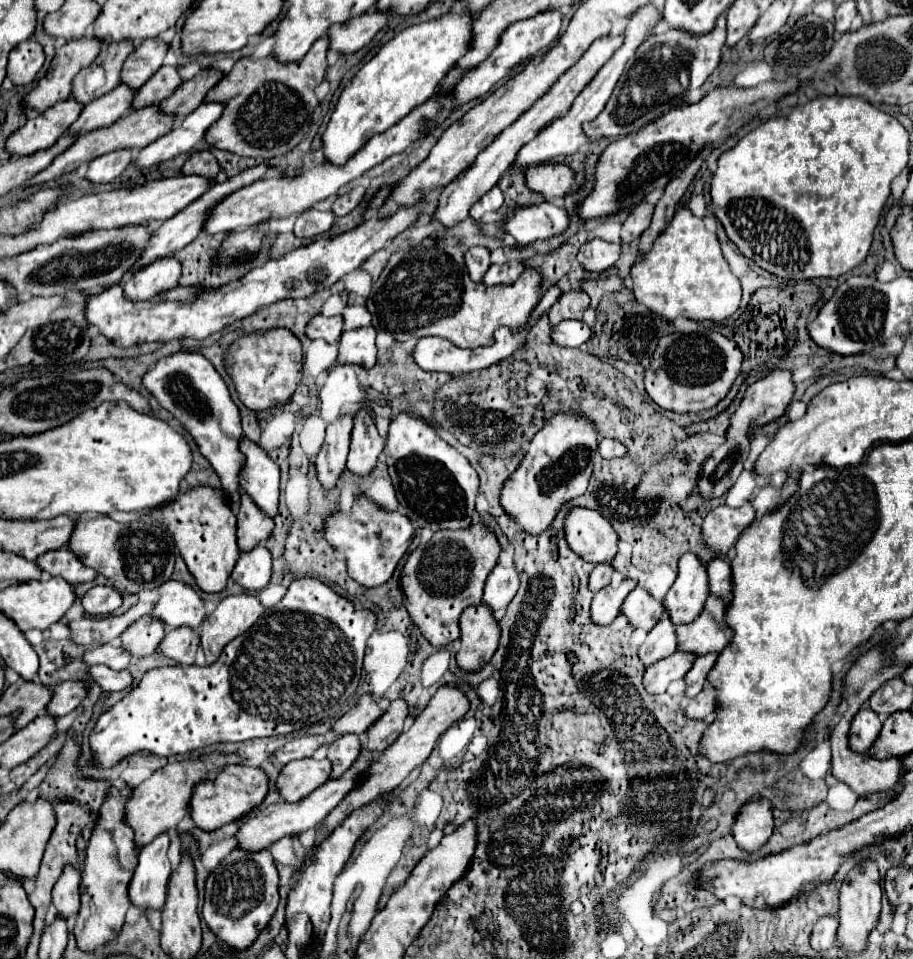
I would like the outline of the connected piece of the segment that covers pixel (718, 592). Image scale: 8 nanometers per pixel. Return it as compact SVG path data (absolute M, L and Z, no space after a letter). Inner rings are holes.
M721 556L709 562L707 576L709 576L709 588L713 596L727 598L731 594L731 568L729 562L725 562Z

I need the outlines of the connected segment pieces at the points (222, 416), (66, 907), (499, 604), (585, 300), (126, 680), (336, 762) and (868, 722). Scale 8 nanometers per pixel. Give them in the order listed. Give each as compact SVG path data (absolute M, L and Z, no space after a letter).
M177 352L173 356L161 358L145 374L143 388L151 392L163 408L173 412L173 416L189 430L189 434L199 444L201 454L215 468L231 504L239 506L239 468L243 468L243 452L239 452L239 440L243 438L241 416L227 384L213 364L199 352Z
M67 866L53 886L53 906L57 910L57 916L67 920L73 916L79 908L79 882L81 882L81 872Z
M497 564L487 578L483 602L491 608L493 614L501 612L509 606L509 602L513 600L517 590L519 590L519 574L517 574L515 566Z
M567 292L561 294L561 298L551 306L549 320L553 326L557 326L563 320L579 320L583 318L583 312L589 308L589 296L585 292Z
M91 666L89 676L91 676L91 680L95 680L101 686L101 690L107 690L107 692L121 692L121 690L125 690L133 684L129 670L113 670L113 668L107 668L107 666Z
M349 734L335 740L335 744L327 748L327 758L331 760L331 766L333 766L329 778L337 780L339 776L343 776L343 772L347 772L351 764L357 760L359 752L361 752L361 742L357 736Z
M859 710L853 718L851 732L849 732L849 744L855 752L867 754L873 742L877 740L877 734L881 730L881 720L873 710Z

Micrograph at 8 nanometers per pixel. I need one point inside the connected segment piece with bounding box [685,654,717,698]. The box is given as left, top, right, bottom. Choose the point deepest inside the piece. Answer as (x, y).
(695, 679)

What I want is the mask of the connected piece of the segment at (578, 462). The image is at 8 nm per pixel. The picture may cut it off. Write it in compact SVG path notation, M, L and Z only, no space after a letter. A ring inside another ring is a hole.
M557 414L535 434L527 454L507 478L499 498L505 514L509 514L523 532L531 536L543 534L553 524L561 506L587 490L597 454L597 436L589 420L579 414Z

